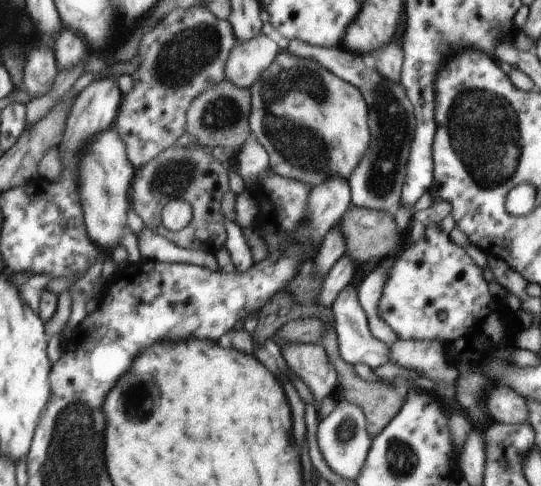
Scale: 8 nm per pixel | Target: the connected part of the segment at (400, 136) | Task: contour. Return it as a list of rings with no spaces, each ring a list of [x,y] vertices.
[[[292,39],[288,41],[286,53],[294,55],[298,59],[314,61],[316,65],[324,67],[326,71],[334,73],[336,77],[358,89],[368,109],[366,123],[368,123],[370,141],[368,141],[366,153],[362,155],[362,159],[358,161],[358,165],[354,167],[354,171],[348,177],[347,183],[351,192],[350,205],[388,213],[395,211],[398,206],[398,199],[400,199],[400,189],[404,183],[406,155],[410,149],[410,141],[415,127],[413,109],[401,88],[401,84],[392,83],[392,81],[380,77],[375,69],[369,69],[362,63],[361,56],[354,55],[343,47],[316,47]]]

